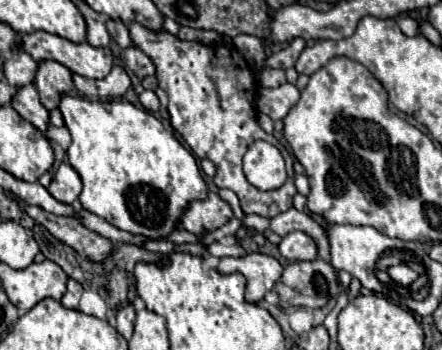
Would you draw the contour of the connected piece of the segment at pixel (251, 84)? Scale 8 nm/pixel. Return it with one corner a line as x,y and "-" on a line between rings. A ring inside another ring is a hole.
137,21
129,23
129,35
135,47
139,47
155,63
157,69
155,77
159,81
159,87
169,97
169,115
171,115
169,121
173,129
185,139
189,149
199,159
211,159
213,165
217,167
213,183
219,189
227,187
235,191
241,201
241,209
247,215
255,213
273,219
279,213
293,207
293,195
297,193
293,185
293,159
289,151
273,135
267,135
261,129
257,121
255,111
257,81
251,75
243,51
239,51
233,45
223,47
221,41
213,45
203,45
199,41
183,41
165,29
151,31
-
257,139
275,143
275,147
285,157
287,181
275,191
259,191
257,187
249,185
249,181
243,175
241,159
247,147

